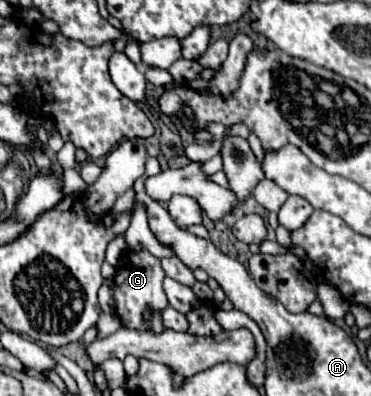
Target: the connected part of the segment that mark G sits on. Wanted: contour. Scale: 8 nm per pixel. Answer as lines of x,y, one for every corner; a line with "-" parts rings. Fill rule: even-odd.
131,251
127,261
117,269
115,273
115,303
117,303
117,315
123,323
123,327
129,327
129,329
149,329
153,333
161,333
165,327
161,325
161,315
159,311
167,307
167,297
163,293
163,279
165,279
165,273
161,269
161,261
153,255
149,255
147,251
-
145,307
153,307
153,319
151,321
143,321
143,309

